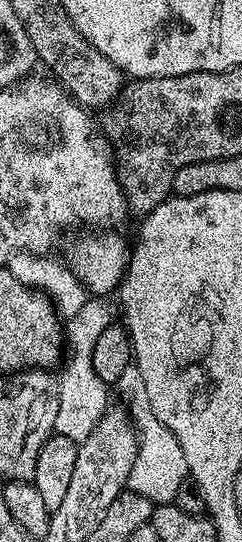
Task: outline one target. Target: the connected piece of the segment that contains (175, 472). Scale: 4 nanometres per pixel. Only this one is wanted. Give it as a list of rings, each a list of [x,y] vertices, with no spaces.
[[[132,363],[118,380],[117,388],[126,392],[130,400],[128,416],[138,435],[138,454],[136,463],[132,463],[132,471],[126,480],[126,489],[136,495],[144,495],[144,499],[154,502],[155,505],[169,505],[176,499],[176,491],[180,491],[180,483],[184,483],[190,475],[188,459],[184,459],[184,451],[180,443],[176,443],[176,435],[156,419],[152,407],[148,403],[146,384],[140,375],[137,364]]]

